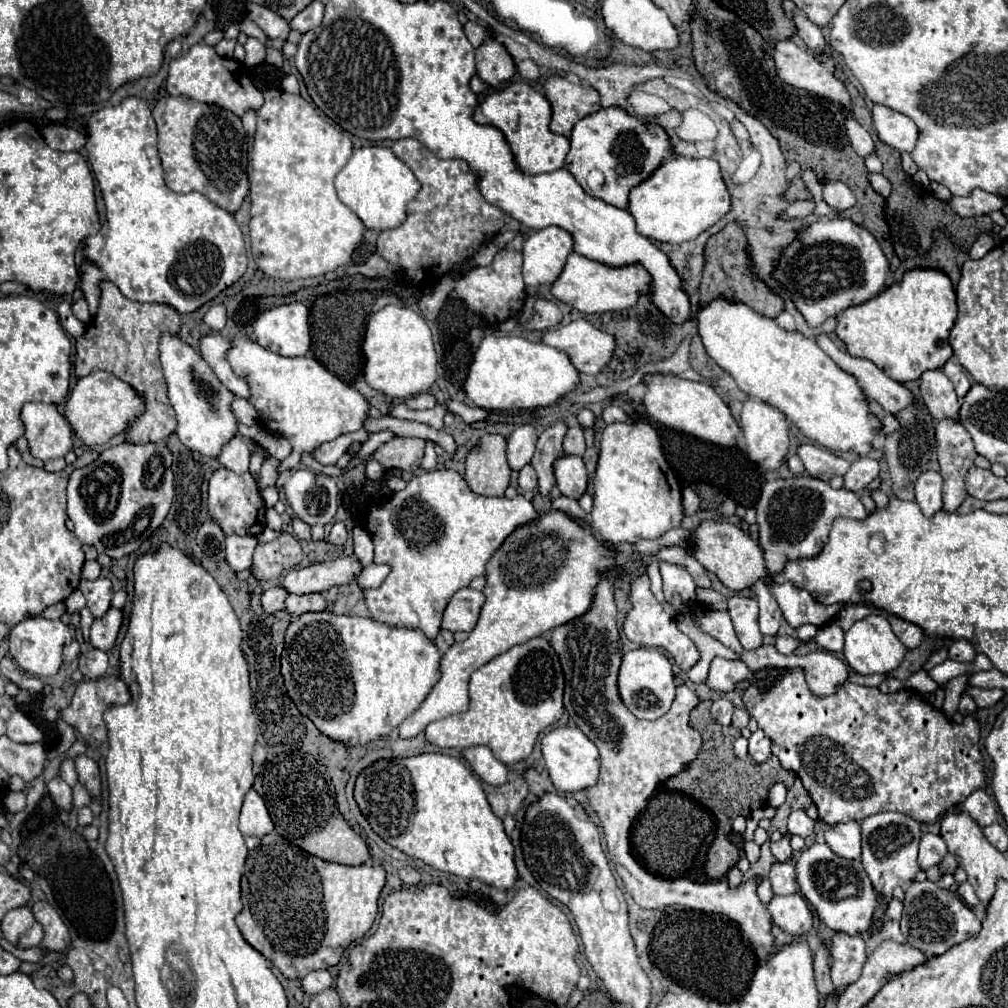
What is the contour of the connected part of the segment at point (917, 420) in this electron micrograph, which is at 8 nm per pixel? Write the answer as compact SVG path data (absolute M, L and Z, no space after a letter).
M915 400L911 406L907 406L907 410L899 410L899 414L895 414L895 418L899 420L901 428L887 436L883 454L885 454L887 464L889 464L893 492L901 500L915 500L913 484L915 484L917 476L925 470L925 464L929 462L931 454L935 452L935 420L931 418L927 406L919 400Z

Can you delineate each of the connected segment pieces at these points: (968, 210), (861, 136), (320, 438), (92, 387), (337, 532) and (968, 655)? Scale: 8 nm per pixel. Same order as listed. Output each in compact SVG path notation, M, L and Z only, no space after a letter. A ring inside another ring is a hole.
M973 190L969 196L959 198L953 196L949 200L949 206L959 214L959 216L983 216L983 214L991 214L995 210L1001 210L1005 206L1005 200L1001 196L989 194L985 190Z
M845 118L845 130L847 130L847 138L853 146L853 150L859 156L867 156L873 152L873 140L869 136L869 132L855 120L855 118Z
M237 336L231 350L227 352L229 364L239 376L245 376L251 388L249 402L259 412L259 422L289 440L293 452L281 460L277 472L291 470L299 464L303 452L313 452L323 442L331 442L341 434L357 432L365 428L369 418L367 398L353 386L339 380L335 374L317 364L315 358L285 358L261 348L255 340L247 336Z
M93 372L85 378L79 378L65 400L65 418L75 436L89 448L107 444L113 436L121 434L141 412L141 394L109 372Z
M335 522L335 526L331 528L329 532L329 538L327 538L333 546L343 546L345 540L347 540L347 530L345 530L345 524L343 522Z
M955 640L949 648L949 658L955 662L973 662L975 650L967 640Z

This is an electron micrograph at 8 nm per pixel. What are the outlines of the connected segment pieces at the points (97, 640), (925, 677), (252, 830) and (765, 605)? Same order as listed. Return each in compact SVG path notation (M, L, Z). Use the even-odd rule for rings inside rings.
M109 608L107 614L99 620L93 622L91 626L91 644L103 652L111 650L115 646L117 634L119 634L119 626L121 626L121 612Z
M921 670L910 676L905 682L905 688L915 690L919 694L934 693L938 684L933 681L927 672Z
M249 790L245 796L239 816L239 830L243 836L257 836L257 838L263 838L265 834L273 832L273 820L269 818L267 806L255 790Z
M757 582L753 586L753 594L759 602L759 628L761 628L761 632L775 636L781 622L783 622L783 614L779 610L775 598L771 596L769 588L763 582Z

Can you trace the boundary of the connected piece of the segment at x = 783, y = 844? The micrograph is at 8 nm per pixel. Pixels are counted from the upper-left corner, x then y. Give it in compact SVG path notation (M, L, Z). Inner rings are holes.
M783 836L783 840L771 842L771 852L773 852L773 856L775 856L779 862L789 860L789 858L791 858L791 852L793 852L791 846L789 846L789 838Z

